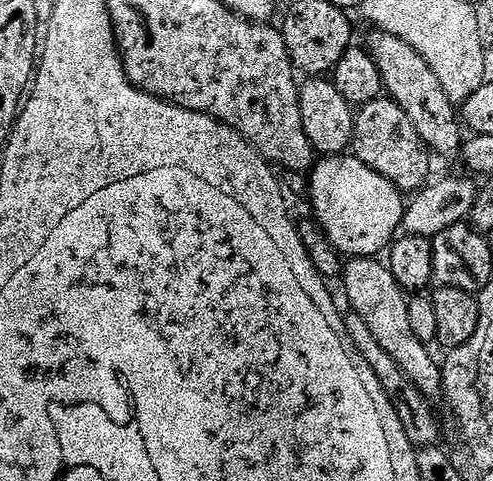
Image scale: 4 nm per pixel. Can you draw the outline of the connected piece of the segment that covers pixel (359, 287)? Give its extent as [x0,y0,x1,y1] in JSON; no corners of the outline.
[345,257,442,401]

